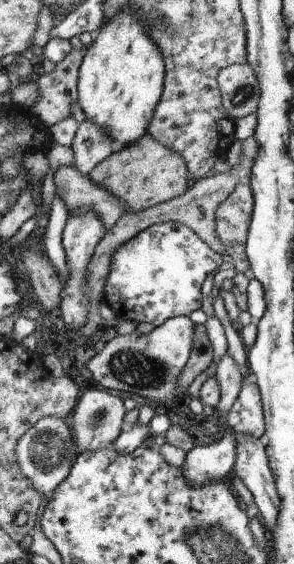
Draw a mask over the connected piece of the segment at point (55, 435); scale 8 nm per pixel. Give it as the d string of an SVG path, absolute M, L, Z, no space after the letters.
M45 416L26 431L17 443L16 454L20 469L41 495L55 492L71 472L74 459L79 453L71 438L71 429L68 419Z

